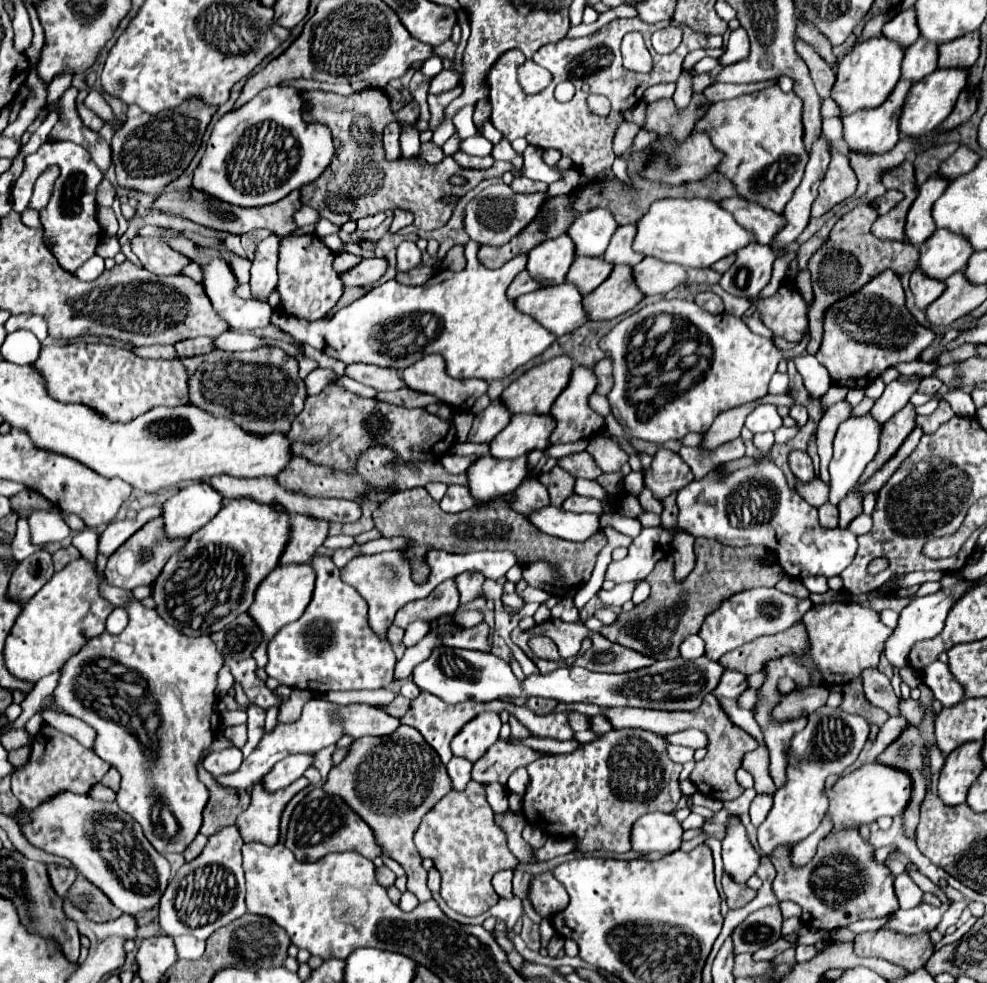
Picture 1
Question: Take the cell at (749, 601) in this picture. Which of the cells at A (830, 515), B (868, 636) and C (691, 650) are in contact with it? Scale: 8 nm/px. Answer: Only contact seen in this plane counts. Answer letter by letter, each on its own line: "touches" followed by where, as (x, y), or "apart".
A: apart
B: touches (805, 613)
C: touches (703, 642)

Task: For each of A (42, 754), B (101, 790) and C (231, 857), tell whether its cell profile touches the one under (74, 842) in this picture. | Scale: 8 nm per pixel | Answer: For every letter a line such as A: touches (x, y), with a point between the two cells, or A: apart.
A: touches (53, 795)
B: touches (100, 799)
C: touches (164, 891)

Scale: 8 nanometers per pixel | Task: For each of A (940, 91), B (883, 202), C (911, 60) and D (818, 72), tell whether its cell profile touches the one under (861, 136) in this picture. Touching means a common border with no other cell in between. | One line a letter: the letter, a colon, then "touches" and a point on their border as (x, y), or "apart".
A: touches (901, 108)
B: apart
C: touches (907, 80)
D: apart

